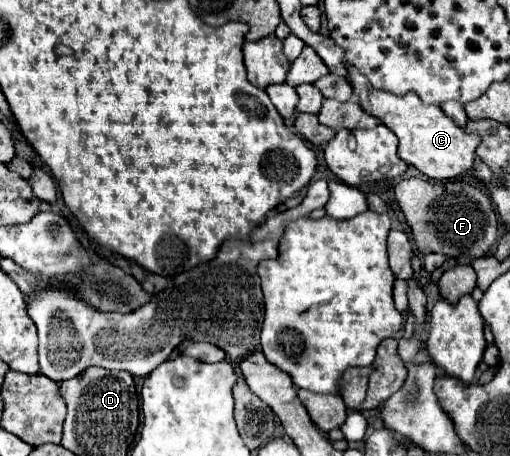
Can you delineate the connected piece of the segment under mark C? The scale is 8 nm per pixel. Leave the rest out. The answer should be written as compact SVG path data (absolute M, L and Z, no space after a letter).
M350 66L350 84L354 88L354 94L360 98L360 106L382 120L400 140L398 156L406 162L418 168L422 174L426 174L430 180L454 180L460 174L468 172L474 164L474 150L480 144L480 138L476 134L468 134L464 128L460 128L452 118L444 114L444 110L438 104L424 104L416 92L408 92L406 96L394 96L384 90L376 90L364 74L358 74L356 68Z

